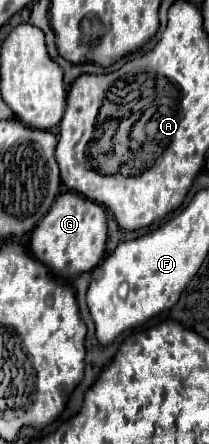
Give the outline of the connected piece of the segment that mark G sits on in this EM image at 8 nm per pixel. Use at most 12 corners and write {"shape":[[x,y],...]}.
{"shape":[[65,191],[31,233],[51,273],[91,271],[105,255],[107,211]]}

